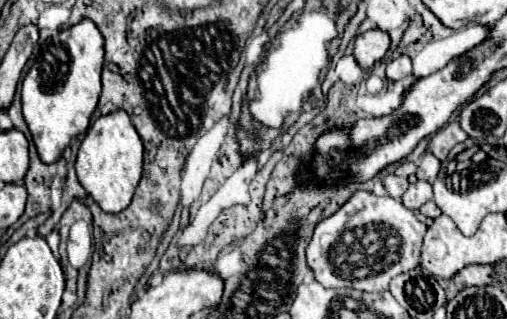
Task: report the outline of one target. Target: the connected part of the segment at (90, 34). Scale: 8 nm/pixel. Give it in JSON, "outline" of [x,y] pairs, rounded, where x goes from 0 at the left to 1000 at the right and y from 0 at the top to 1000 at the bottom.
{"outline":[[[166,56],[154,75],[95,119],[67,207],[43,251],[43,351],[63,414],[79,495],[99,514],[110,508],[138,439],[166,420],[178,364],[189,345],[197,301],[197,226],[205,201],[205,113],[193,82]]]}

